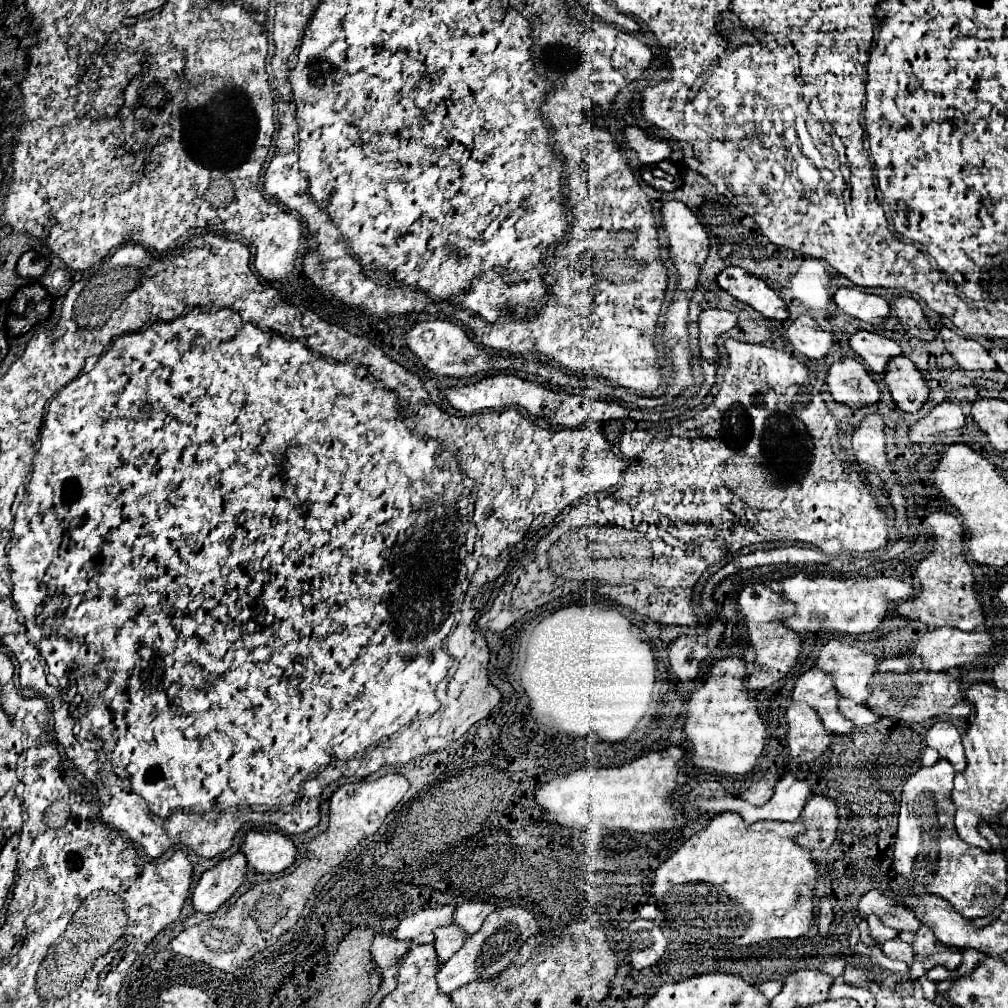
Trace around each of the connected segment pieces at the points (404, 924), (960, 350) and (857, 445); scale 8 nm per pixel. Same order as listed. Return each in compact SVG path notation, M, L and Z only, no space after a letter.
M447 904L447 906L437 906L437 908L429 908L429 910L411 914L405 920L401 920L399 928L393 934L399 940L411 940L413 944L433 942L435 940L433 930L451 924L453 912L455 912L455 906Z
M943 324L937 326L937 336L943 338L949 354L959 362L963 370L997 370L995 360L989 356L989 350L983 348L977 340L963 338Z
M881 414L865 416L861 426L853 434L853 452L857 460L871 472L883 472L889 468L889 458L885 452L885 420Z

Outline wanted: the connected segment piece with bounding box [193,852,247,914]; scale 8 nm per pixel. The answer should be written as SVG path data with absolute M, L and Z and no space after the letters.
M237 852L231 858L225 858L215 868L207 870L193 892L195 910L205 914L219 910L243 884L245 874L247 874L247 858L241 852Z

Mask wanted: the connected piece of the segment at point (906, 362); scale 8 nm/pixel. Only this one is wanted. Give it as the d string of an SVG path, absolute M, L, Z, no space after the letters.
M897 356L889 362L885 372L885 384L891 390L895 404L903 412L917 412L929 400L929 386L919 368L905 356Z

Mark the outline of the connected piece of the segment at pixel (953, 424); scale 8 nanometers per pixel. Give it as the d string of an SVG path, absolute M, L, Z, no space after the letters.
M941 402L937 404L929 416L919 420L915 426L909 430L909 440L919 444L921 436L935 436L947 430L957 430L967 424L967 418L963 410L955 402Z

